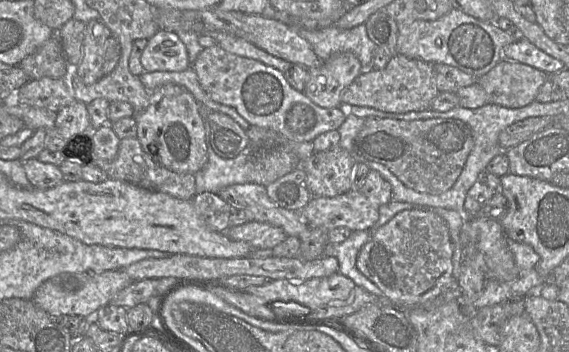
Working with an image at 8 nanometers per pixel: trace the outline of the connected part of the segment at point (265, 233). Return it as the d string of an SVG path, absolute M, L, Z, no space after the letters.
M254 220L230 226L225 232L230 239L246 242L252 249L272 249L287 237L282 229Z

